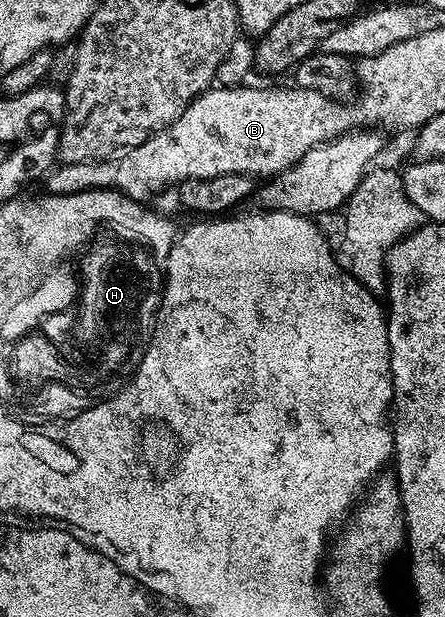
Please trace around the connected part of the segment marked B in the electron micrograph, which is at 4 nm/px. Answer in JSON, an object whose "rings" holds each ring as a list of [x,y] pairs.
{"rings":[[[249,84],[206,89],[186,107],[183,115],[132,149],[99,161],[58,164],[48,174],[48,192],[71,195],[88,189],[115,189],[133,201],[145,203],[149,193],[157,193],[168,185],[176,187],[187,179],[232,173],[268,179],[303,159],[307,151],[321,142],[358,127],[398,125],[412,130],[425,124],[425,113],[349,113],[340,100],[315,89],[256,89]]]}

